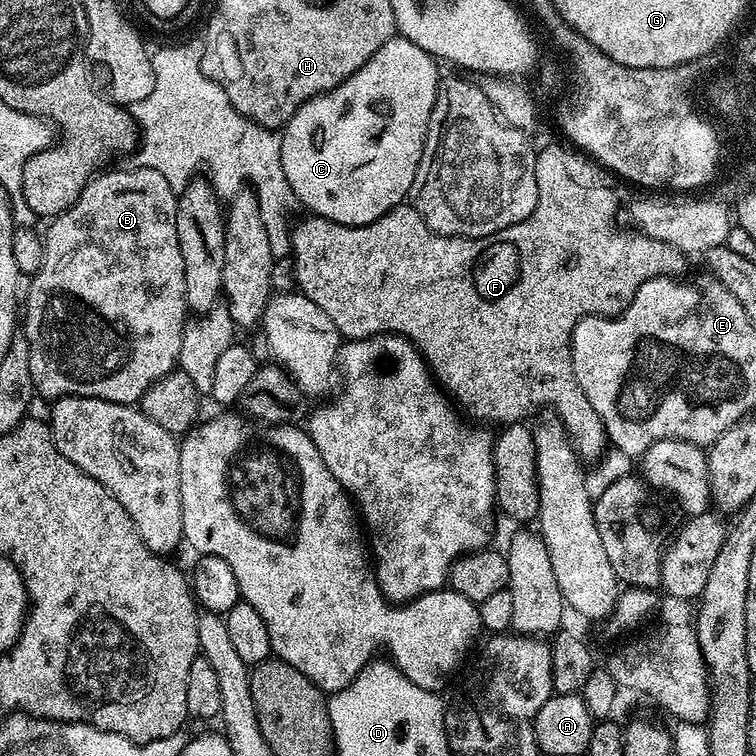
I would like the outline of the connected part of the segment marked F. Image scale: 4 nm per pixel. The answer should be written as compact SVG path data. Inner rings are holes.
M544 148L535 153L536 157L536 181L538 182L538 202L534 206L534 214L514 226L506 226L506 230L498 230L489 236L473 238L470 236L443 236L426 226L426 222L420 217L415 207L401 206L391 208L386 215L369 224L354 226L339 224L333 220L327 220L321 216L305 215L305 220L300 225L293 227L290 232L290 261L296 271L295 287L303 296L310 298L314 306L318 306L334 322L334 326L340 332L341 337L348 340L364 340L368 336L391 334L403 336L420 351L424 357L424 363L428 365L433 377L446 389L449 397L461 400L468 407L468 412L473 416L473 421L488 424L500 424L507 426L525 419L524 412L536 412L539 408L549 408L564 434L568 438L572 449L576 451L581 461L596 462L604 456L609 447L608 435L602 426L602 420L598 418L598 412L582 394L582 386L578 386L578 378L574 374L572 365L572 331L576 323L587 316L603 316L611 318L619 316L628 308L628 304L634 298L636 291L642 286L642 282L650 282L659 276L671 276L680 278L685 275L688 268L689 257L679 252L674 246L666 242L658 242L654 238L645 236L639 230L623 232L616 225L616 211L620 208L620 200L612 188L587 188L576 180L568 177L568 168L562 161L556 160L556 152L552 148Z

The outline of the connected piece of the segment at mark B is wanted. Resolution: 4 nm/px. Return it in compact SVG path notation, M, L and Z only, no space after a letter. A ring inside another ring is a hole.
M133 166L133 168L120 168L117 172L108 172L109 170L101 171L99 174L92 177L88 181L87 186L82 190L80 197L68 207L65 212L60 213L51 221L52 224L48 228L48 233L43 233L42 239L44 242L44 261L42 266L37 270L35 276L32 277L32 285L30 286L30 292L26 301L26 307L22 312L22 334L26 338L28 343L28 349L30 350L30 378L32 379L32 387L39 395L45 398L59 398L61 396L93 396L99 400L109 400L115 404L126 404L129 406L135 405L146 394L146 390L151 384L155 384L157 380L162 379L163 376L167 376L169 372L173 371L177 367L180 359L180 343L184 337L184 326L186 323L186 317L184 312L189 311L188 303L186 302L186 270L184 269L184 263L182 262L182 250L178 247L178 230L176 229L176 202L178 199L177 189L170 186L170 182L166 182L166 178L162 178L162 174L158 174L158 170L150 170L149 168L142 168L139 166ZM83 260L112 260L112 301L108 301L108 296L104 292L100 292L96 296L96 300L88 300L88 296L84 293L84 284L80 280L76 280L76 276L72 272L63 272L62 269L56 268L59 264L80 264Z

